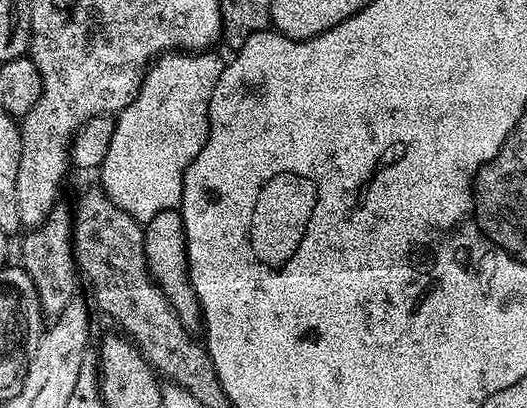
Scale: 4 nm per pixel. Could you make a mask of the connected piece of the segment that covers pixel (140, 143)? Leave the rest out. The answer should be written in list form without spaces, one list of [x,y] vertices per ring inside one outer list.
[[[167,52],[147,69],[138,95],[118,111],[108,154],[100,167],[100,186],[124,212],[139,220],[149,220],[155,211],[181,207],[184,172],[188,172],[188,164],[200,156],[200,148],[204,148],[208,140],[210,101],[223,65],[223,59],[218,59],[214,52]]]

